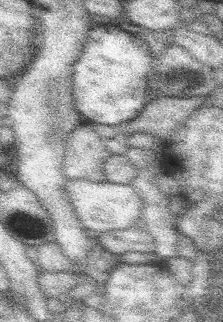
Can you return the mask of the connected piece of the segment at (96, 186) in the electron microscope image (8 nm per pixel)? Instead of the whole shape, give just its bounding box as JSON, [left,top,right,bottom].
[64,179,142,235]

